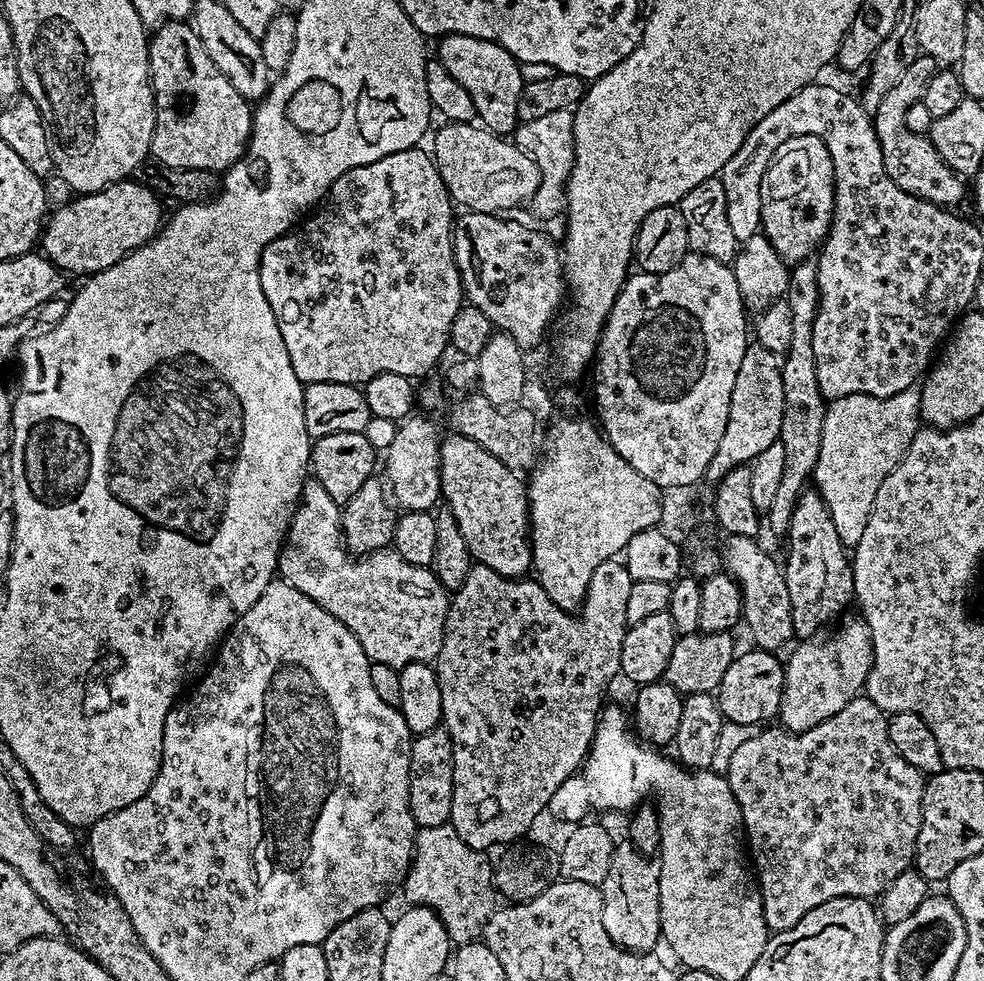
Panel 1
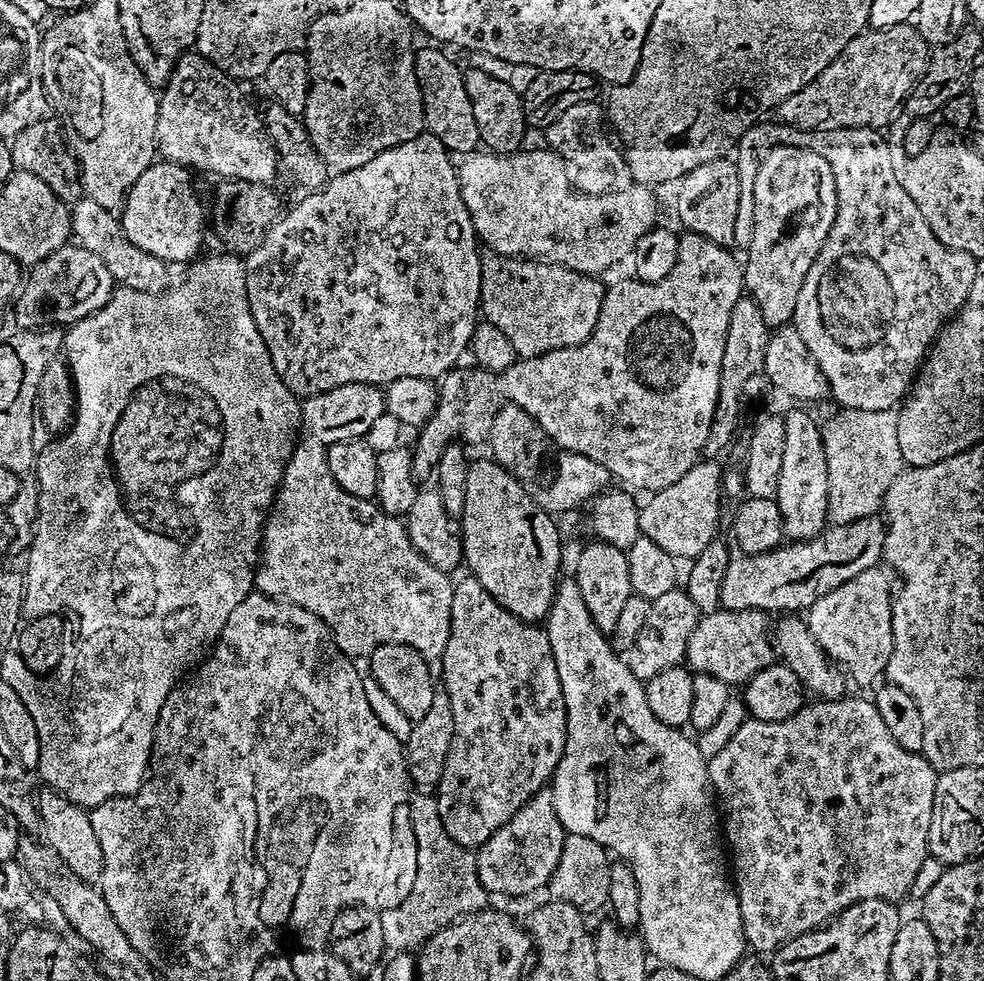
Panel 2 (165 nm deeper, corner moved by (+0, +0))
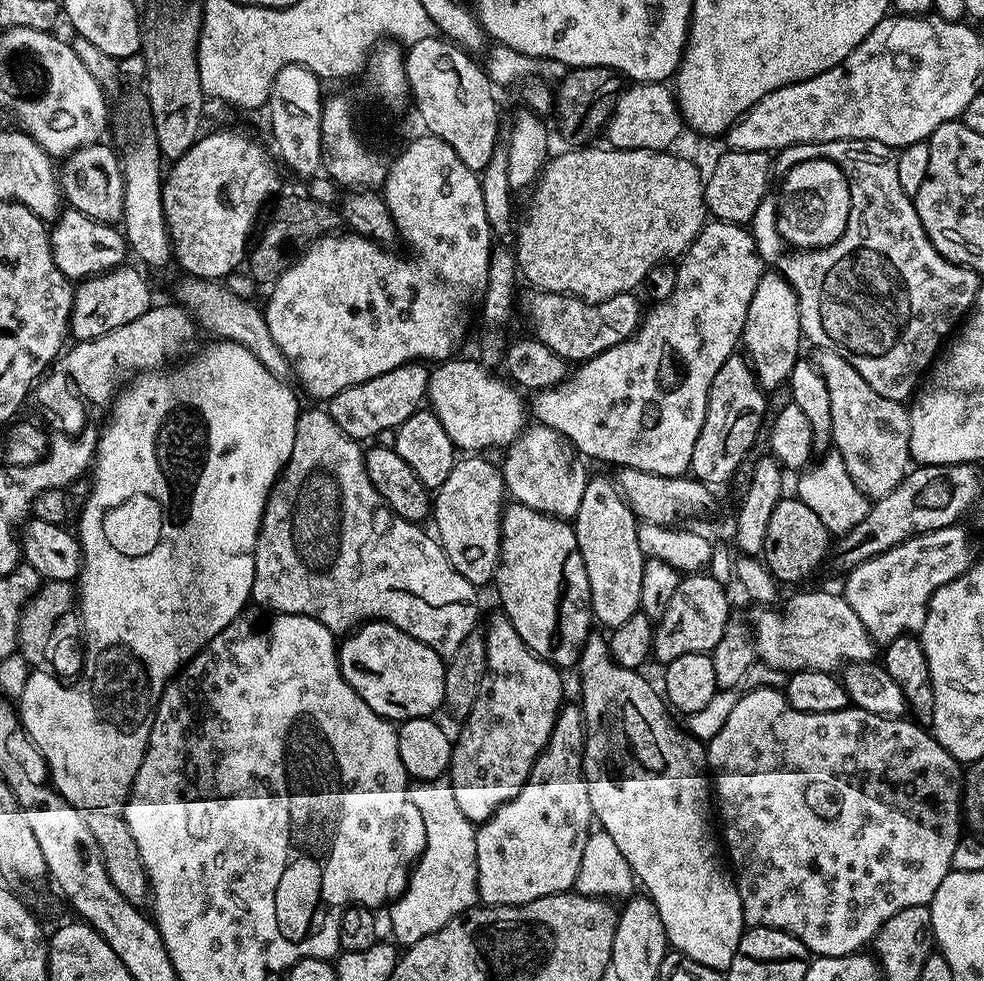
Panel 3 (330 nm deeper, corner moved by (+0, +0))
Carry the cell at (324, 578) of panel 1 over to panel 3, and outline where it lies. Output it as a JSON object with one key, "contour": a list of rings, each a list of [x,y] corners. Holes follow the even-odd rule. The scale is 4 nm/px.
{"contour":[[[312,406],[309,410],[301,411],[296,423],[296,441],[294,450],[290,454],[288,464],[280,474],[280,479],[272,488],[268,495],[268,501],[264,507],[264,517],[260,523],[260,533],[256,539],[256,561],[254,562],[254,586],[252,587],[252,600],[260,603],[262,607],[269,608],[269,613],[275,614],[285,612],[286,614],[298,614],[299,616],[309,616],[322,626],[326,626],[333,634],[348,634],[360,627],[361,624],[369,623],[373,620],[383,620],[385,624],[393,624],[398,630],[410,634],[418,642],[430,646],[440,657],[447,658],[462,646],[462,642],[477,627],[476,615],[480,608],[476,605],[477,585],[471,584],[446,558],[444,547],[439,539],[431,531],[423,532],[420,524],[412,524],[406,518],[394,514],[390,510],[388,503],[374,490],[370,478],[366,474],[364,465],[364,452],[357,441],[351,440],[347,434],[330,418],[330,414],[323,407]]]}

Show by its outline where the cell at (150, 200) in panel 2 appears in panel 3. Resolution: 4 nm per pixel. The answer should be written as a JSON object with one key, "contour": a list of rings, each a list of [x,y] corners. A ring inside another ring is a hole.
{"contour":[[[212,132],[207,136],[208,133],[197,140],[196,146],[186,156],[169,167],[172,168],[169,172],[167,169],[167,176],[162,184],[164,221],[167,222],[168,232],[172,236],[175,263],[188,268],[186,272],[189,277],[209,278],[220,282],[224,280],[223,276],[230,275],[239,264],[245,263],[246,253],[250,248],[248,231],[260,212],[260,204],[266,203],[268,199],[271,201],[277,195],[276,177],[281,169],[276,169],[277,161],[271,160],[271,154],[260,148],[259,142],[251,140],[244,132]]]}

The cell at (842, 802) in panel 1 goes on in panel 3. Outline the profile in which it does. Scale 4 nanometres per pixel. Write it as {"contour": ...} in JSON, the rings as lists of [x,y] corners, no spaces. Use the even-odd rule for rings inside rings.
{"contour":[[[755,688],[745,691],[743,695],[730,710],[722,730],[707,741],[706,764],[714,781],[718,816],[724,819],[722,844],[734,869],[736,889],[742,898],[744,923],[748,928],[772,927],[786,931],[800,939],[808,951],[816,956],[850,956],[859,953],[867,940],[868,943],[875,941],[880,927],[894,918],[898,910],[906,910],[906,906],[931,905],[938,886],[942,886],[942,878],[952,871],[954,846],[958,846],[962,835],[962,765],[936,741],[927,727],[908,718],[870,714],[855,706],[830,714],[810,714],[794,710],[787,695],[775,688]]]}

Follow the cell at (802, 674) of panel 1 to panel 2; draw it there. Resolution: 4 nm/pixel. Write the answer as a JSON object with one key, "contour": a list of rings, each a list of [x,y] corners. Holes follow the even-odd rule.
{"contour":[[[888,566],[862,570],[862,574],[850,578],[850,582],[842,582],[838,590],[830,590],[826,598],[818,598],[818,602],[807,609],[808,627],[818,630],[820,643],[831,657],[841,660],[841,665],[849,664],[854,671],[865,672],[868,676],[879,672],[881,675],[887,669],[894,645],[892,610],[897,580],[897,573]]]}

